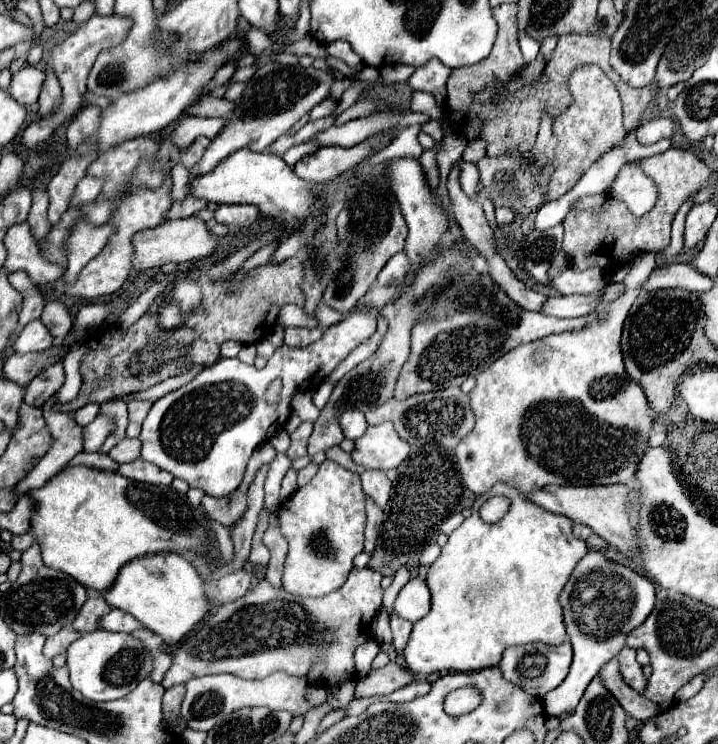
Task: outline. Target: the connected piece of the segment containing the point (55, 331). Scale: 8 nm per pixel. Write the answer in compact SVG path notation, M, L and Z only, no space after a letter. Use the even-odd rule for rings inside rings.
M53 299L47 301L47 305L43 309L43 315L41 315L41 323L55 337L67 335L73 329L73 319L71 319L67 307L63 303L59 303L59 301L53 301Z

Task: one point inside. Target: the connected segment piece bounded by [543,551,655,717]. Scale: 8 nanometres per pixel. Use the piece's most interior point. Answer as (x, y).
(603, 601)

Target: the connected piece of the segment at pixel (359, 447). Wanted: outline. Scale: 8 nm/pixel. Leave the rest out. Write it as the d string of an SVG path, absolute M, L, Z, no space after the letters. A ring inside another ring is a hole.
M393 423L369 425L363 439L355 441L353 461L365 469L397 469L409 455L409 445L395 433Z

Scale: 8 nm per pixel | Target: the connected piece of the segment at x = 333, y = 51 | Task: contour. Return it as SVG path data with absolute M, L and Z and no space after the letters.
M333 41L333 43L325 45L325 51L327 51L329 55L333 55L333 57L345 61L345 63L351 65L351 67L361 67L361 65L363 65L361 57L351 49L351 45L349 45L347 41Z

